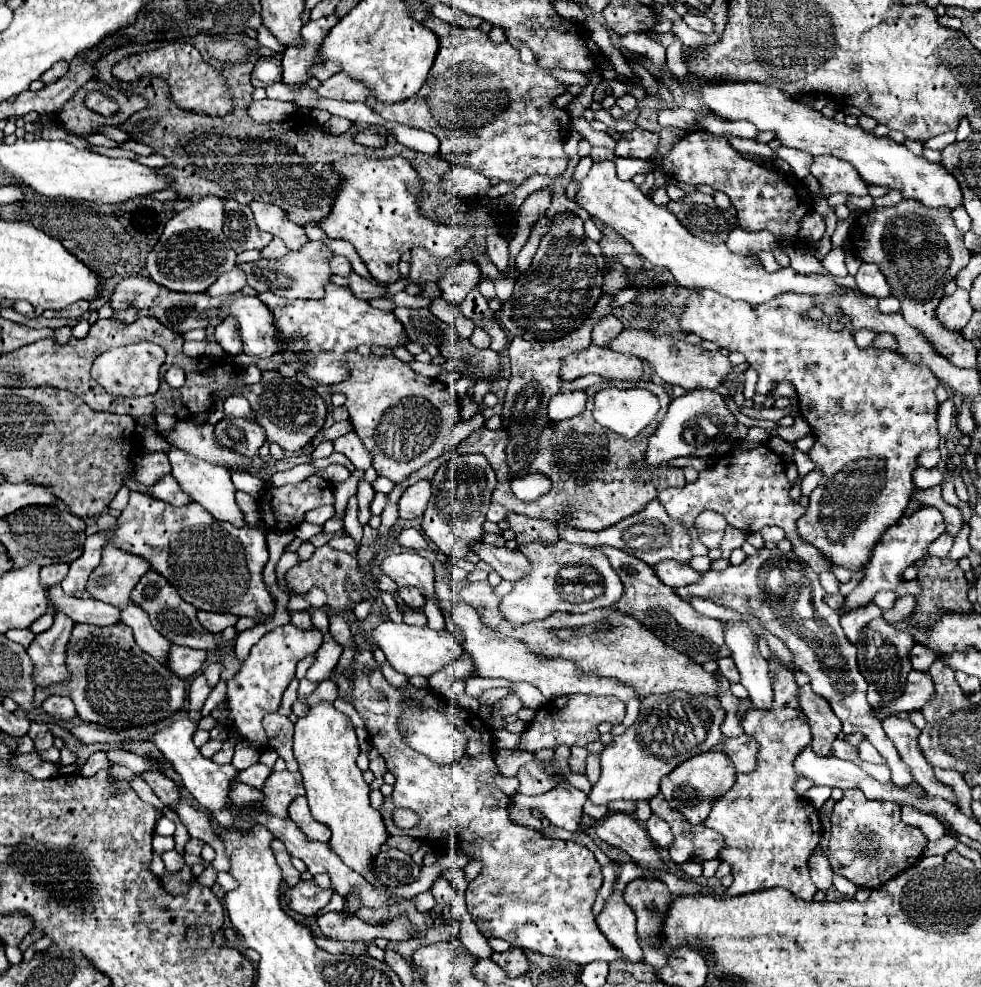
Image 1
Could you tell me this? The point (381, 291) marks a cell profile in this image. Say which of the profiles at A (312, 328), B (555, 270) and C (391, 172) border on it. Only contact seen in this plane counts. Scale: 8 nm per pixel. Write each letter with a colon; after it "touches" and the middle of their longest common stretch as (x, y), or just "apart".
A: touches (356, 295)
B: apart
C: touches (380, 283)

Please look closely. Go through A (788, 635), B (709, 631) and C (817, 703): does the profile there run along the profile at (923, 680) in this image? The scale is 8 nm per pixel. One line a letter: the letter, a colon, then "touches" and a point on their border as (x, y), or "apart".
A: touches (874, 715)
B: apart
C: apart

